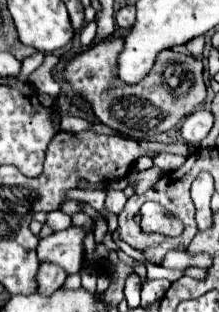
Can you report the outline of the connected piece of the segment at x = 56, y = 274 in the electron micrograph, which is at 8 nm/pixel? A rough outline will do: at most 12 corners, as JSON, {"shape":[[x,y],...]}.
{"shape":[[40,263],[38,293],[52,295],[62,287],[66,273],[58,265]]}

